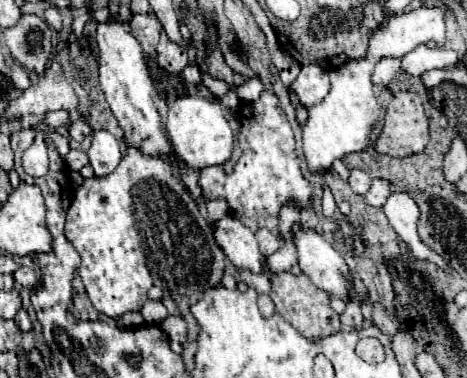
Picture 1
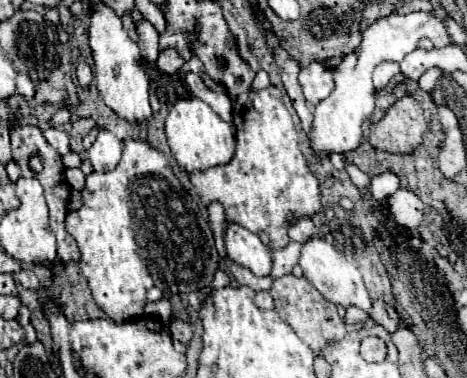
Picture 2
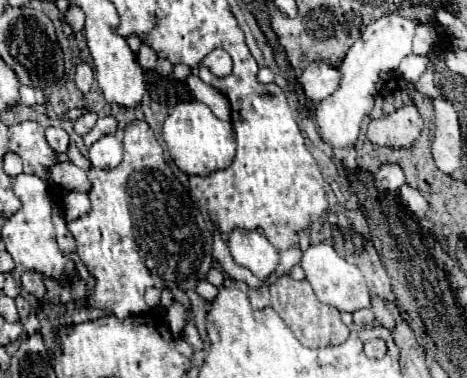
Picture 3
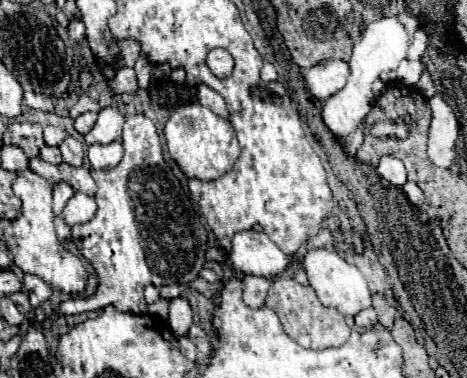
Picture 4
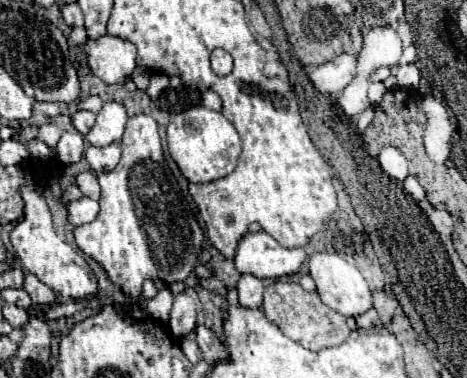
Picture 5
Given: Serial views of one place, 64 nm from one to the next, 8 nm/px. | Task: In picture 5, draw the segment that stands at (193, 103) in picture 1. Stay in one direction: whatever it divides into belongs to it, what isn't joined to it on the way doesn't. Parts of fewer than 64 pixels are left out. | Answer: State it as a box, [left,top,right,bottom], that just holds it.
[166,106,240,182]

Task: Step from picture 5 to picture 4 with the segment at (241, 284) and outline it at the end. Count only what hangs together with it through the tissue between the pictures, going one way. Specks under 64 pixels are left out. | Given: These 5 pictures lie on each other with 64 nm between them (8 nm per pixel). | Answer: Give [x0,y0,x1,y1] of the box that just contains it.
[244,276,270,308]

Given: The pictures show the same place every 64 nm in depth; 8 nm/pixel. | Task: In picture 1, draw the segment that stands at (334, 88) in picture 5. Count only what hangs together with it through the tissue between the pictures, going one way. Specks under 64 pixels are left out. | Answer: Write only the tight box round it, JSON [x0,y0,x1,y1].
[288,64,330,108]

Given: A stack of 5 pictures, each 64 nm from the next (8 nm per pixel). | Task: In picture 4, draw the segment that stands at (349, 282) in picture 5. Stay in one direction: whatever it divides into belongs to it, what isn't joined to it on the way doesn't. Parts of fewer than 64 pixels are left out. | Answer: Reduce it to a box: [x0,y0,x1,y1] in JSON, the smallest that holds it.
[302,248,370,314]

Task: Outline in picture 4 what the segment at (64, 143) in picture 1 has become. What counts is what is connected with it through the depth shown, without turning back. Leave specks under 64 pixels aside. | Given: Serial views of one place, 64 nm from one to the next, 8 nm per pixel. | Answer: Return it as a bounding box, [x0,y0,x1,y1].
[44,126,66,146]

